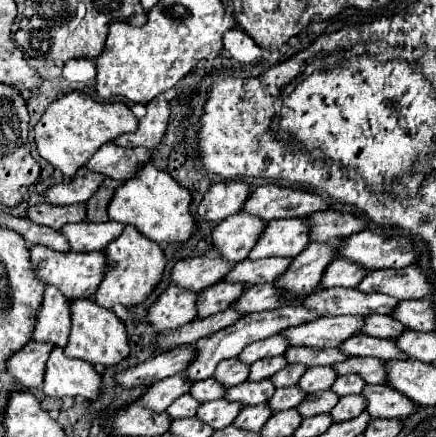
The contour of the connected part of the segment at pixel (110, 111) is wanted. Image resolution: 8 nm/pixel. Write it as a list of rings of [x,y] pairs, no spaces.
[[[71,91],[55,99],[41,121],[35,125],[35,143],[39,155],[59,169],[67,179],[75,175],[79,167],[91,159],[91,155],[107,141],[113,141],[121,133],[131,133],[137,127],[137,117],[121,101],[95,101],[83,91]]]

